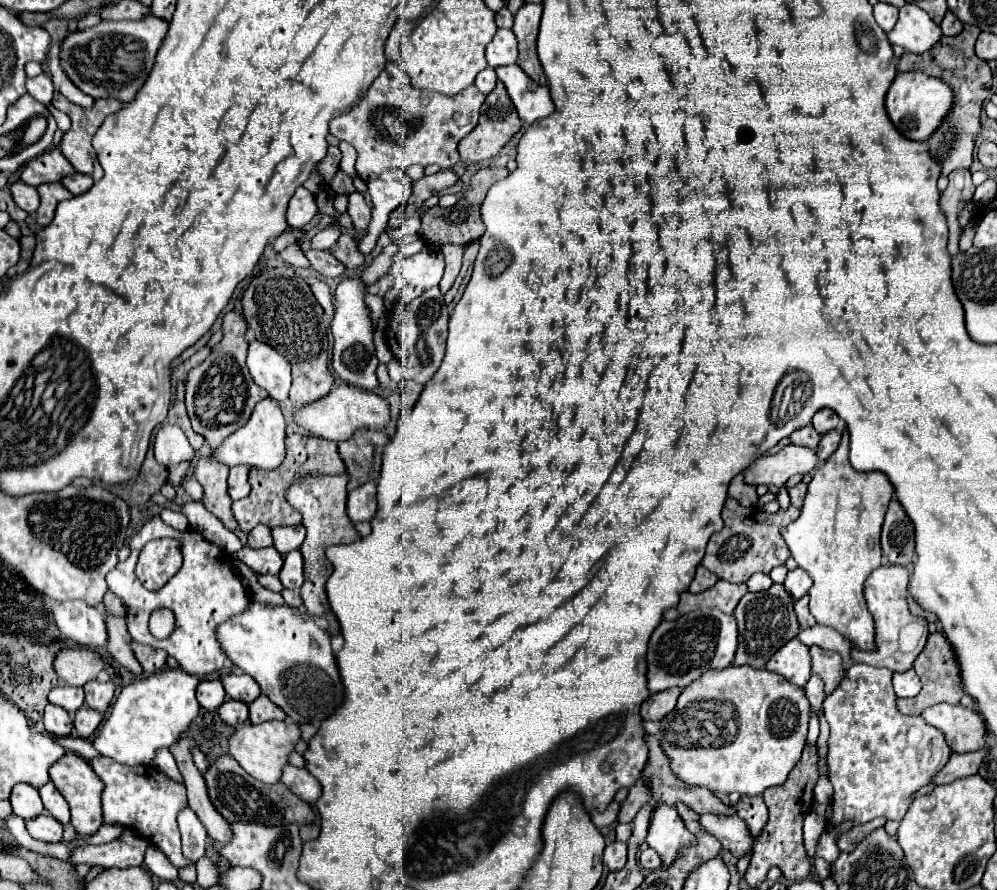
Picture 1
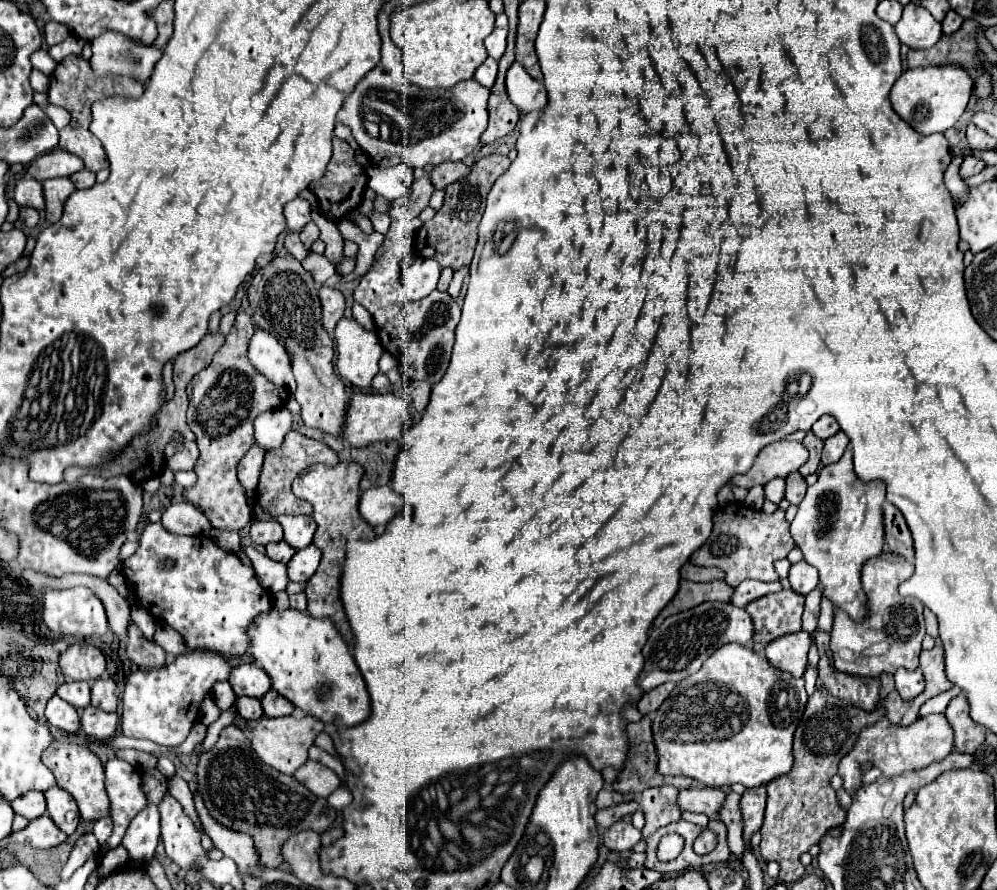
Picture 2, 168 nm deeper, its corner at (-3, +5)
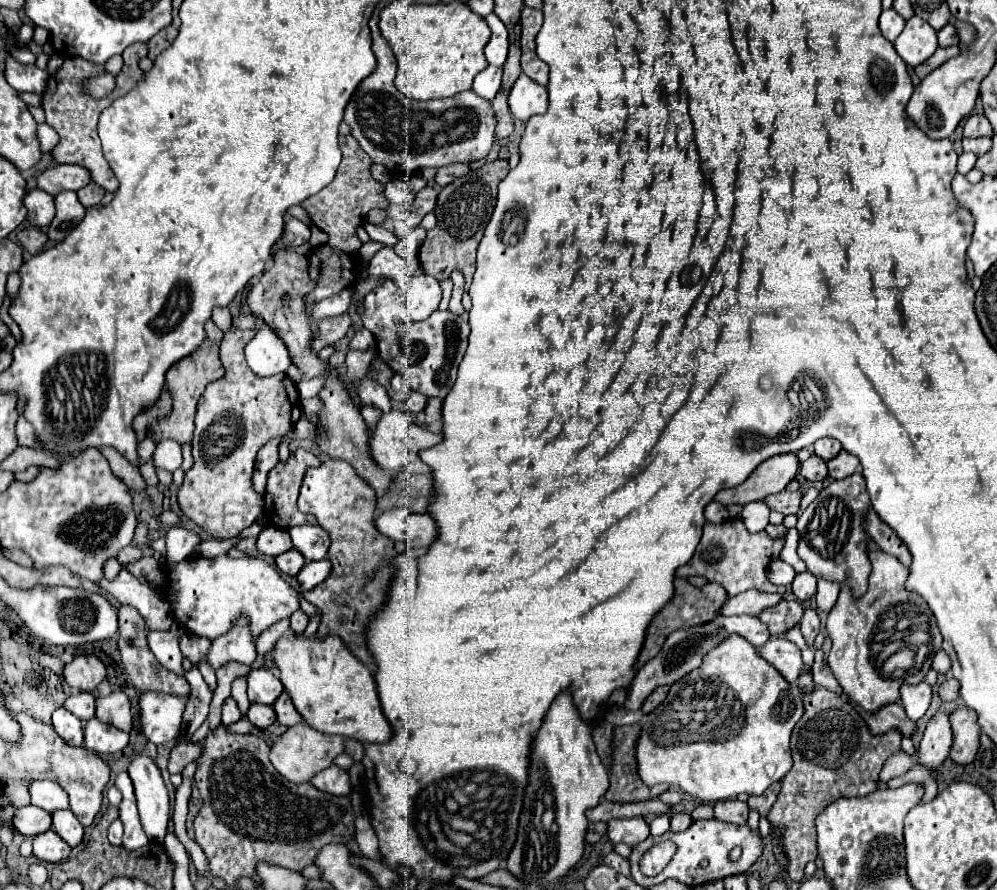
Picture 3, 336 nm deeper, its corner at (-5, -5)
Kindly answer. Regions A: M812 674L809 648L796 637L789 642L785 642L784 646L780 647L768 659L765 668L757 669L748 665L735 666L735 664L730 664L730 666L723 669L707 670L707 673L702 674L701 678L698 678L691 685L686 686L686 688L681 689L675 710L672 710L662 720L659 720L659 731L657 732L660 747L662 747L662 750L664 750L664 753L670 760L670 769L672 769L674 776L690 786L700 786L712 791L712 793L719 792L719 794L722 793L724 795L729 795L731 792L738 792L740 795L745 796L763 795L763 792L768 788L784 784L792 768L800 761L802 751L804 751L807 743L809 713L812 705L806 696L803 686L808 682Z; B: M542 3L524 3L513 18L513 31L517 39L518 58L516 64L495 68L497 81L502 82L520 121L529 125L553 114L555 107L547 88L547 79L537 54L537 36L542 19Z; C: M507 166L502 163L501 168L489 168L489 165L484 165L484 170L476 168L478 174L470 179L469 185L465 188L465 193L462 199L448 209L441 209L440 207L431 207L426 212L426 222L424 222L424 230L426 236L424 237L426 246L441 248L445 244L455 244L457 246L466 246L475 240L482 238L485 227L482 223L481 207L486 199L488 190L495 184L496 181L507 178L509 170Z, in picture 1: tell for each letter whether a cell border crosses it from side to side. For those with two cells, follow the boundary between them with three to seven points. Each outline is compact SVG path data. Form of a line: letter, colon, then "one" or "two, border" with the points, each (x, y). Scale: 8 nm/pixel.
A: two, border (765, 668), (779, 673), (791, 683), (802, 687)
B: two, border (516, 63), (533, 81), (546, 85)
C: one

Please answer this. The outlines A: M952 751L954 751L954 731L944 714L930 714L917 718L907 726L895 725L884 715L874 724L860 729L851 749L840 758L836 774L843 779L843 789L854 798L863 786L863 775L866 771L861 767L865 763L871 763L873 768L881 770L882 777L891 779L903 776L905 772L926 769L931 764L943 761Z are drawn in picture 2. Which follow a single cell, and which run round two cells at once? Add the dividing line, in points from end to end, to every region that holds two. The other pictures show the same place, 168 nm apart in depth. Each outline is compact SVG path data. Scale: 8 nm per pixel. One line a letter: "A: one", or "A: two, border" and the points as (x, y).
A: one

